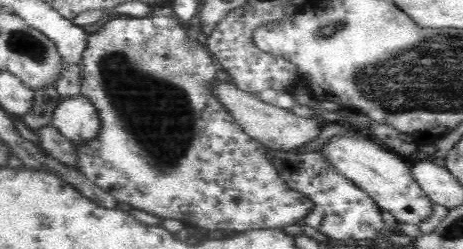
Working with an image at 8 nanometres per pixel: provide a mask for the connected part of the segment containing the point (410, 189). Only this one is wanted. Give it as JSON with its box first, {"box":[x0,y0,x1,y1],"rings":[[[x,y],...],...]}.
{"box":[320,132,433,227],"rings":[[[346,132],[331,137],[320,148],[320,153],[336,172],[367,192],[382,210],[391,212],[399,223],[420,227],[425,220],[433,218],[433,201],[412,176],[412,165],[400,155],[387,151],[376,140],[370,140],[366,134]]]}

